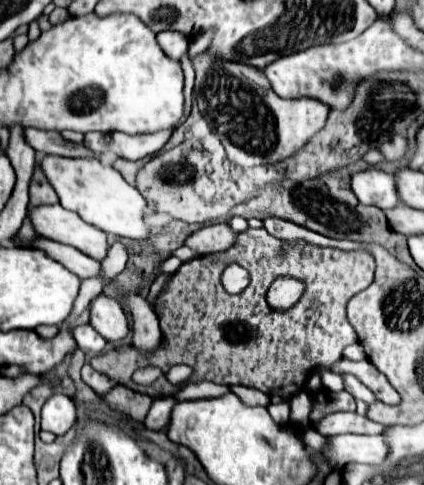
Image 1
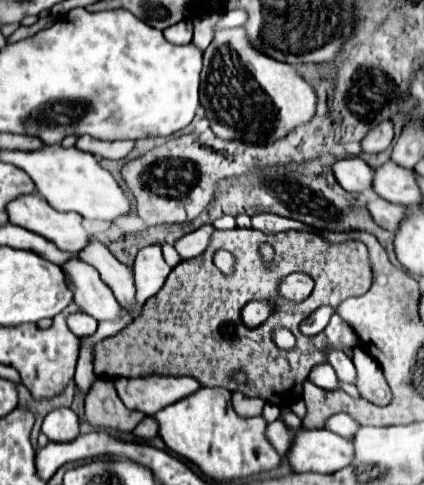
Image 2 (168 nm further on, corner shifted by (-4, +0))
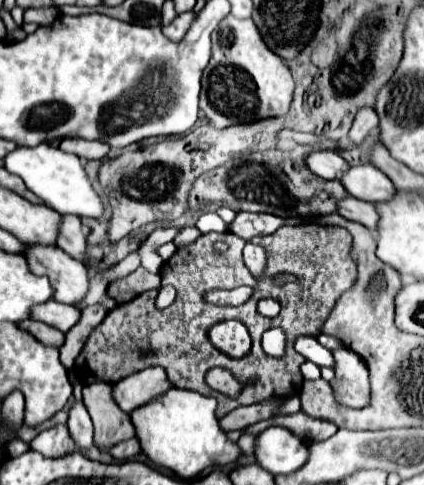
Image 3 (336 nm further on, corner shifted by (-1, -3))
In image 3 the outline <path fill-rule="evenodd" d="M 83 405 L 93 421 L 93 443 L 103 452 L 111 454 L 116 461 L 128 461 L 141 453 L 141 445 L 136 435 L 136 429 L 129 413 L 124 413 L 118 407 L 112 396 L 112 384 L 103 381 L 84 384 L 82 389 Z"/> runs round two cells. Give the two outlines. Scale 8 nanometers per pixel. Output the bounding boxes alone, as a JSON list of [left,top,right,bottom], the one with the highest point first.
[[83,381,136,449],[102,436,141,461]]

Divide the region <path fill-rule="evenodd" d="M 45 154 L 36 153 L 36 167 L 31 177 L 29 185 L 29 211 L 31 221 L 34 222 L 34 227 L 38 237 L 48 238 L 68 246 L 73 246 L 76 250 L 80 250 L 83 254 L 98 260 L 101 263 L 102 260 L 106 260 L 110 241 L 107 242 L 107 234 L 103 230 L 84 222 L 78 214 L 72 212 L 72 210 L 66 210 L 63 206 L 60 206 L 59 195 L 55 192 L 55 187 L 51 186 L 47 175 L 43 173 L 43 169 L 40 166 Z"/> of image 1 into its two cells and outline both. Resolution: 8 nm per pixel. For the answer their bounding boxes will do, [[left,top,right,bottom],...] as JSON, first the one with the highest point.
[[29,153,60,209],[28,204,110,263]]

